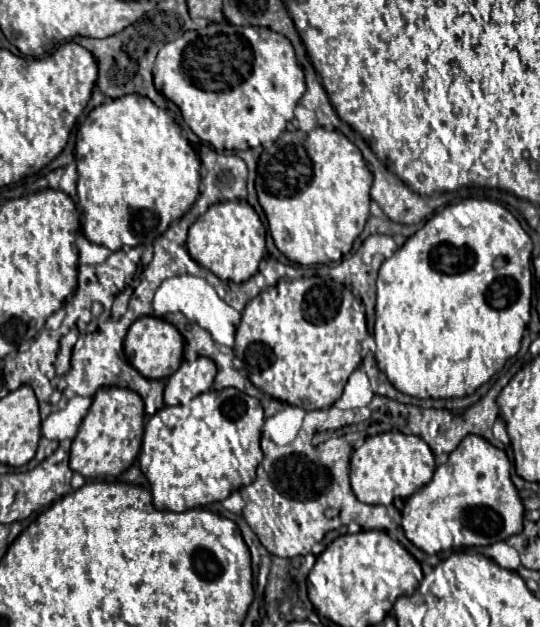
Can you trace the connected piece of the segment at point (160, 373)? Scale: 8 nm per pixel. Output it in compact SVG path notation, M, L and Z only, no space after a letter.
M140 317L136 319L128 335L124 339L124 355L130 361L130 365L146 379L168 379L172 373L176 373L176 367L182 363L182 353L184 353L184 339L178 333L178 329L164 321L162 317Z

